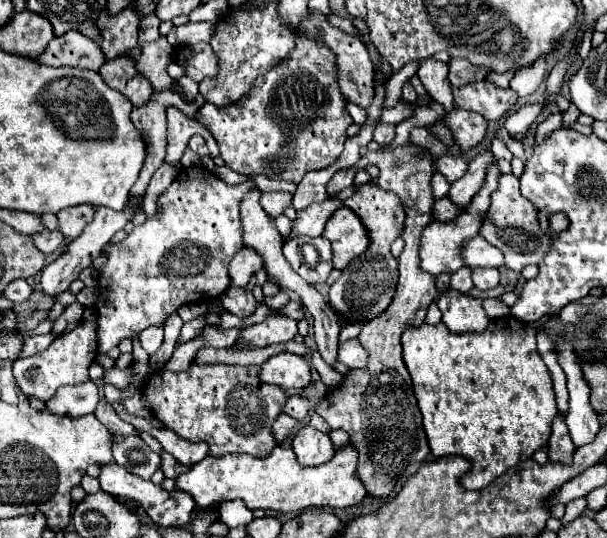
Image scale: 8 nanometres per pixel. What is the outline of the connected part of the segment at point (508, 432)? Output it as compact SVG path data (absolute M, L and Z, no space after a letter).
M510 315L490 321L488 329L480 333L452 333L442 321L438 325L422 323L402 333L402 349L432 455L442 457L452 453L472 461L472 471L462 477L464 489L484 489L510 465L518 465L522 459L532 457L538 447L548 443L552 419L558 409L550 373L536 351L534 327Z

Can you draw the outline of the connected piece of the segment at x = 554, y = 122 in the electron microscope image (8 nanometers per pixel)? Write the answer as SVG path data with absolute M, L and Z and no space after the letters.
M552 113L552 115L548 115L542 123L538 123L538 127L536 127L536 137L540 137L540 135L546 135L546 133L550 133L552 129L558 129L562 125L562 115L560 113Z

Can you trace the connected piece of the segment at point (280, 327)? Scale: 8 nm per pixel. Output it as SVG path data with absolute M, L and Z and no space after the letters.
M270 313L262 323L250 325L240 331L240 341L254 347L266 347L272 343L286 343L298 333L296 321L282 313Z

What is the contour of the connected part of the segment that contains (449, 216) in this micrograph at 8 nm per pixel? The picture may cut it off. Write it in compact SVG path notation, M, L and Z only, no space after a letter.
M450 197L436 199L436 203L434 203L434 217L438 221L454 221L456 217L460 217L462 211L464 211L464 207L450 201Z

